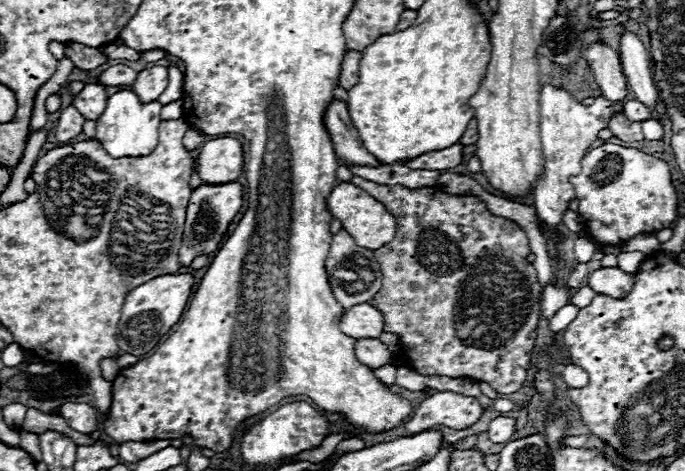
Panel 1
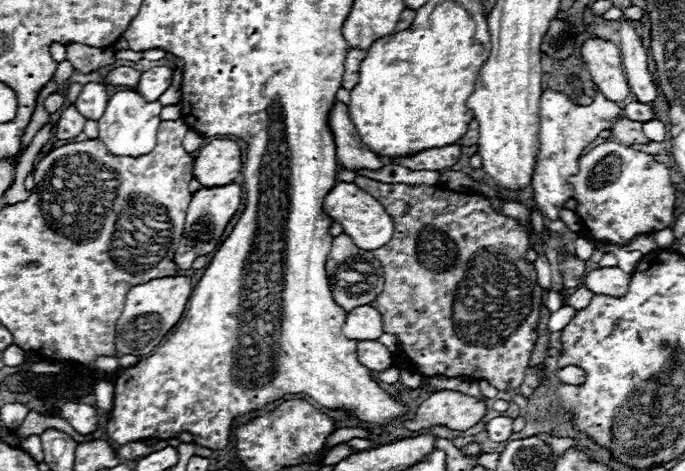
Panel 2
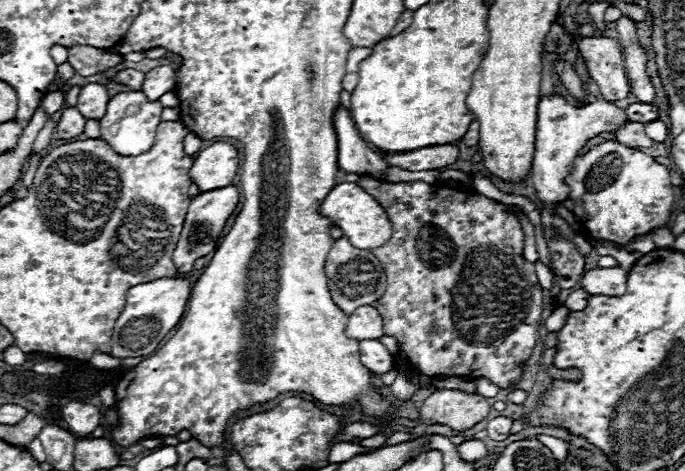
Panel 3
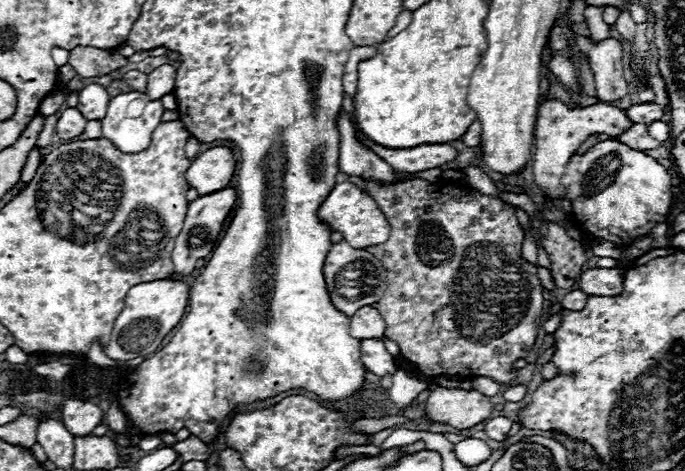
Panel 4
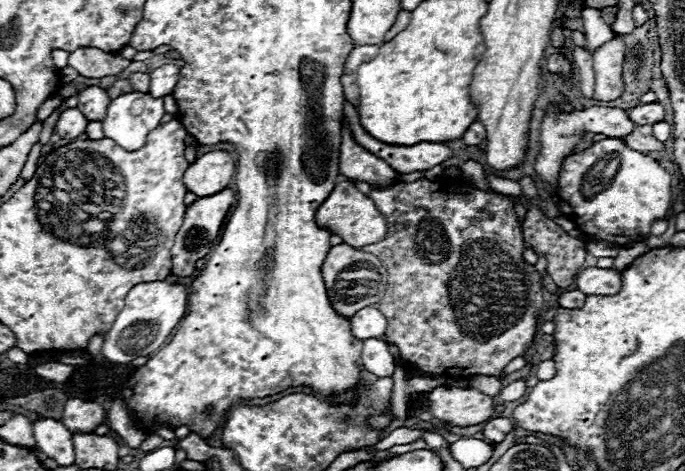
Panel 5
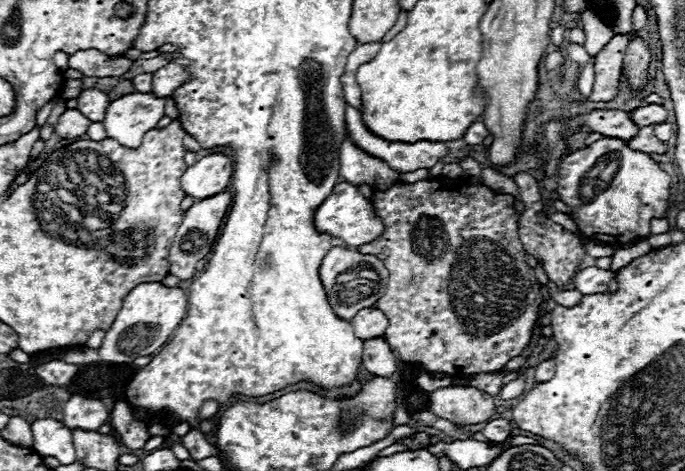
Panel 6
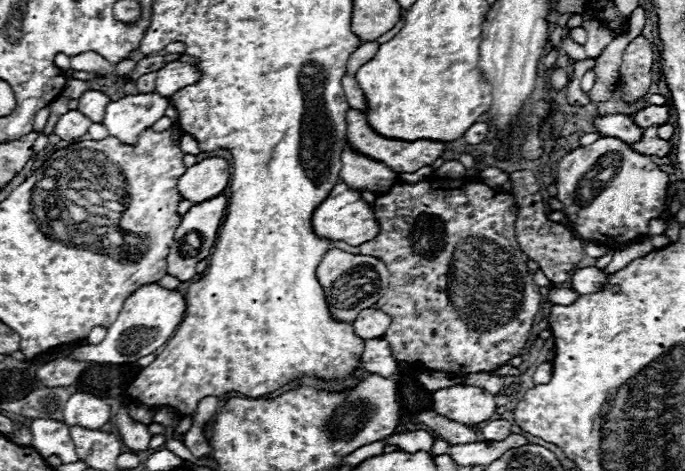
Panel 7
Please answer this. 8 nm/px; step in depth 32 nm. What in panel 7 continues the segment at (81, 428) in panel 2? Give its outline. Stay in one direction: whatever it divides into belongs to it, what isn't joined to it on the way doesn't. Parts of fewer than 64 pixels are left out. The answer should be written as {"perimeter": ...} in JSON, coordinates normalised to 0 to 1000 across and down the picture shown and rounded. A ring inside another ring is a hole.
{"perimeter":[[[111,832],[93,862],[93,900],[120,904],[128,913],[149,909],[164,887],[164,862],[152,845],[128,832]]]}

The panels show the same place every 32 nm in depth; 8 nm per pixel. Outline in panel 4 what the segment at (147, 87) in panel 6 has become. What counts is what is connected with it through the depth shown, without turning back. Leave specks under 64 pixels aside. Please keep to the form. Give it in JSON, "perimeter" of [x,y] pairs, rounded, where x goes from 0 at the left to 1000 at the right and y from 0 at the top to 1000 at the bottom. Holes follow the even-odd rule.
{"perimeter":[[[193,149],[193,153],[187,153],[187,157],[181,161],[181,170],[184,170],[193,187],[199,187],[199,195],[213,195],[213,174],[216,174],[216,161],[213,161],[213,157],[207,157],[207,153],[201,153],[201,149]]]}

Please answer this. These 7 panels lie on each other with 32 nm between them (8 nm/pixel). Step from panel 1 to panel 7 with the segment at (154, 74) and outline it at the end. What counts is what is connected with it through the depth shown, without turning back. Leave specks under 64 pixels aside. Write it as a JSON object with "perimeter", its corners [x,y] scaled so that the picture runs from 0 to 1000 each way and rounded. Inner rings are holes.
{"perimeter":[[[248,132],[228,153],[228,191],[234,204],[251,204],[263,187],[283,178],[295,166],[292,144],[283,132]]]}

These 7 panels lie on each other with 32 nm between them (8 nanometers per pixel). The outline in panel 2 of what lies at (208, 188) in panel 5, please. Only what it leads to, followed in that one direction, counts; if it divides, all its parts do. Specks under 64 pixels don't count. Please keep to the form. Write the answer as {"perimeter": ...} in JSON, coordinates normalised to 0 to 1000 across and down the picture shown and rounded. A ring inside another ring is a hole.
{"perimeter":[[[309,297],[298,310],[280,357],[280,374],[292,386],[295,399],[315,399],[336,391],[353,357],[350,314],[339,297]]]}

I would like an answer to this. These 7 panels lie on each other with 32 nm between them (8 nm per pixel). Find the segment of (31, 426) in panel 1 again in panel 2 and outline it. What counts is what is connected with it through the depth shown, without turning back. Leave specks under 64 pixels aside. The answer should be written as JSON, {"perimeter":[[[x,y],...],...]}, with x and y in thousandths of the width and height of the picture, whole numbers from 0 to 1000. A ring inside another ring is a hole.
{"perimeter":[[[41,875],[41,883],[35,887],[35,896],[29,904],[23,904],[20,913],[12,913],[15,921],[20,921],[26,934],[35,934],[47,921],[61,921],[67,909],[82,909],[82,913],[91,913],[96,921],[102,921],[111,938],[123,938],[126,926],[117,926],[114,917],[105,913],[105,904],[93,892],[93,887],[85,887],[85,883],[61,883],[55,875]]]}

